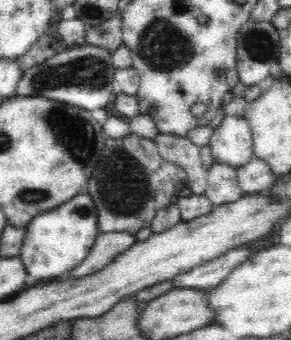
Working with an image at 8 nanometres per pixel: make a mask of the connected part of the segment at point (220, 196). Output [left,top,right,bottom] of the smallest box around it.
[205,162,244,205]

